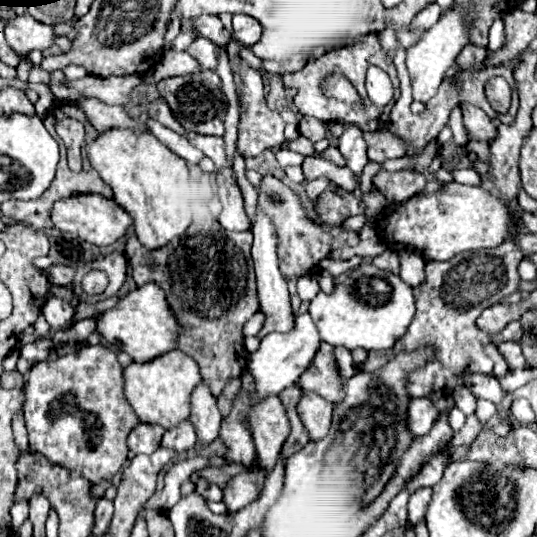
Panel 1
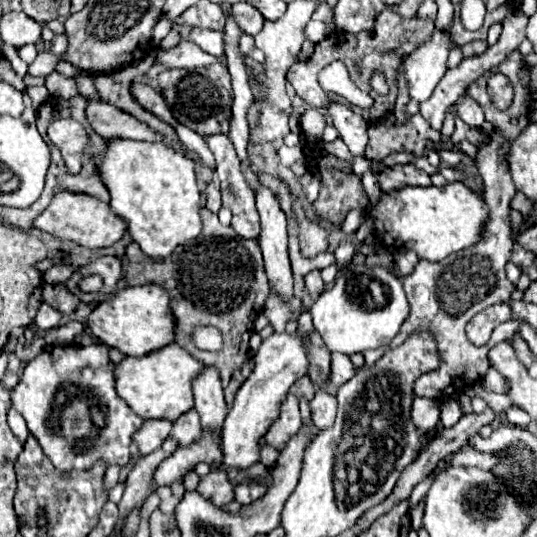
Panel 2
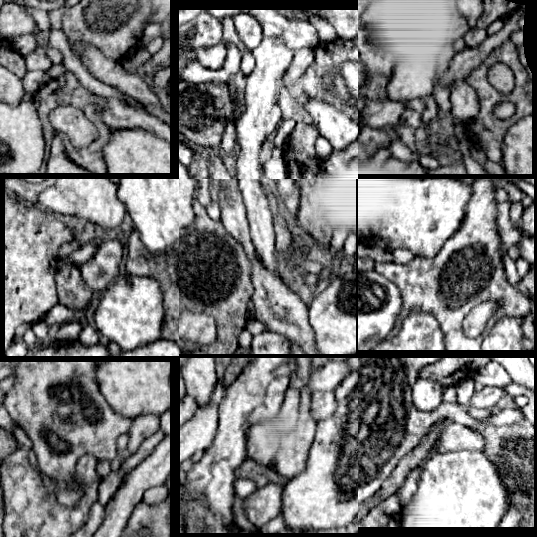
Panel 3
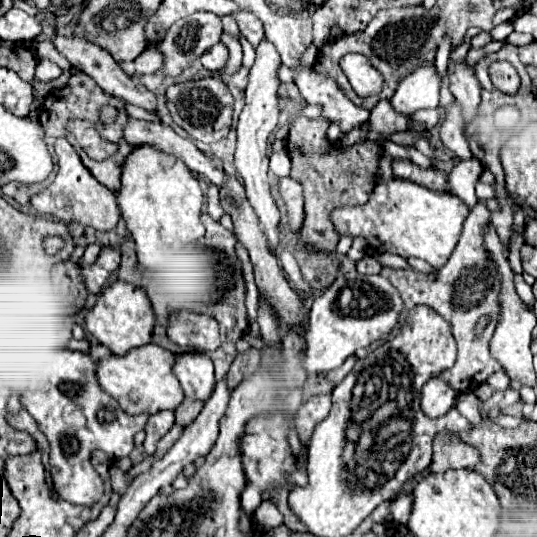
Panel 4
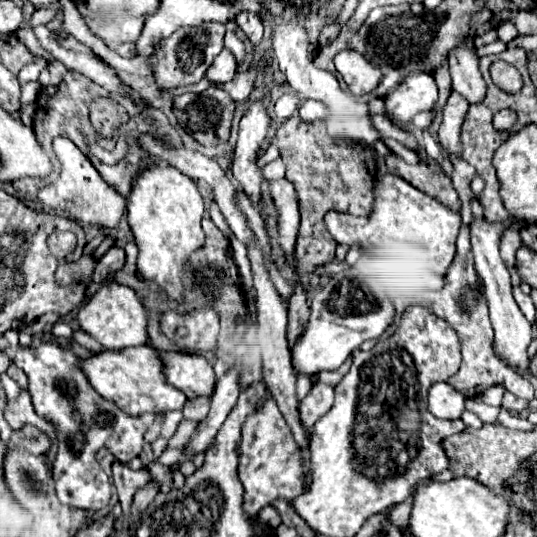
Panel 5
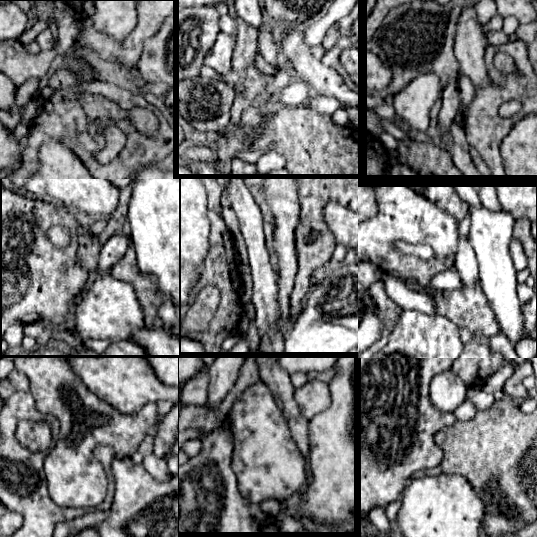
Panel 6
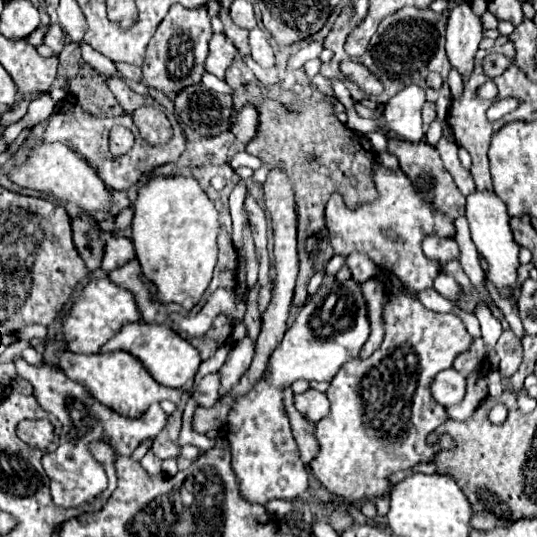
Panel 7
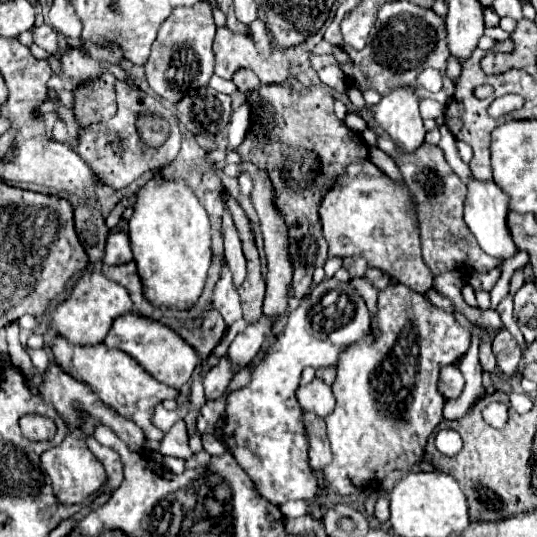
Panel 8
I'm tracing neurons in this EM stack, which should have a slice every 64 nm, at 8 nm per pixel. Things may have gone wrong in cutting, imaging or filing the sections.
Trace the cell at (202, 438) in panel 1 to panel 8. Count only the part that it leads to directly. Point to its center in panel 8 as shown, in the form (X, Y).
(163, 354)

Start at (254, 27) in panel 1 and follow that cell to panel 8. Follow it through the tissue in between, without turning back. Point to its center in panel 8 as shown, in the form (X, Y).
(245, 9)

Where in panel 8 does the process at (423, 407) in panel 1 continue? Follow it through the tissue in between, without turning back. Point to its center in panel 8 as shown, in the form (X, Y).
(451, 385)

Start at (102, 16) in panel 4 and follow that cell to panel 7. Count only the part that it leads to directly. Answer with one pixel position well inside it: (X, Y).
(121, 3)

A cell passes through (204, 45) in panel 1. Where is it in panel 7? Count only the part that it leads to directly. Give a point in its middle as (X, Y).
(222, 51)

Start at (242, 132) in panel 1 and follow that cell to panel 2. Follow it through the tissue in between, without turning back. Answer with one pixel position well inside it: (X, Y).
(272, 124)

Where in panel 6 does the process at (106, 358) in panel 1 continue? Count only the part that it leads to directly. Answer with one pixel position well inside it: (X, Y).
(75, 479)

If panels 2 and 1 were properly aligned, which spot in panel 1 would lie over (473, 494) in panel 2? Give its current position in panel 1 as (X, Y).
(477, 491)

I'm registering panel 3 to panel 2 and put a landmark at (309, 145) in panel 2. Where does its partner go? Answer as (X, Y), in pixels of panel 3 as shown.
(298, 162)

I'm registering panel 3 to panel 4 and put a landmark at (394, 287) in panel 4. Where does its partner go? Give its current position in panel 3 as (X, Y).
(387, 283)

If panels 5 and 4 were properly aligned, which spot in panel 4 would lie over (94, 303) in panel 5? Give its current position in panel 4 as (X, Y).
(94, 304)

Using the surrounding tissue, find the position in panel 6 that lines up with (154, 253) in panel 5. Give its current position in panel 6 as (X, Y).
(154, 245)

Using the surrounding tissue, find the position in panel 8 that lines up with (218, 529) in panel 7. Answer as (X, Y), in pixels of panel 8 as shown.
(226, 529)

